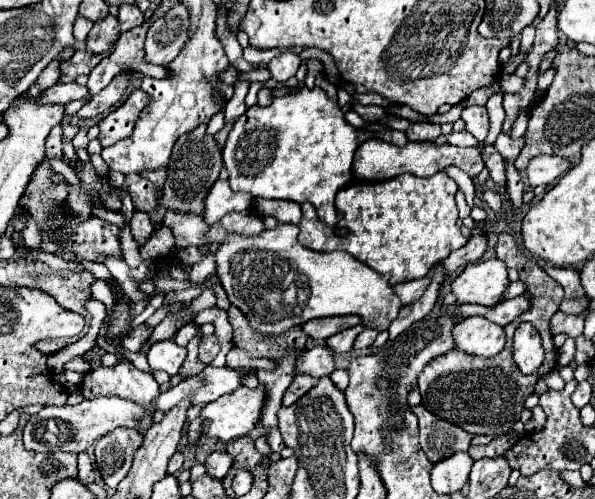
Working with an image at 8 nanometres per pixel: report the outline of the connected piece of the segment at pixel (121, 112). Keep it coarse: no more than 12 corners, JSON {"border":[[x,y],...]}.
{"border":[[135,89],[121,107],[99,121],[101,145],[113,145],[133,133],[147,103]]}

